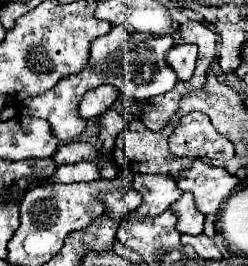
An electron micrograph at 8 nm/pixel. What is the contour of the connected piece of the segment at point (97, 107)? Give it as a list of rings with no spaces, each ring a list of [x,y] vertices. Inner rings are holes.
[[[103,84],[103,86],[97,86],[97,88],[91,88],[87,90],[79,104],[77,104],[77,114],[81,118],[97,118],[101,116],[105,110],[111,108],[111,104],[119,98],[119,92],[109,86],[109,84]]]

